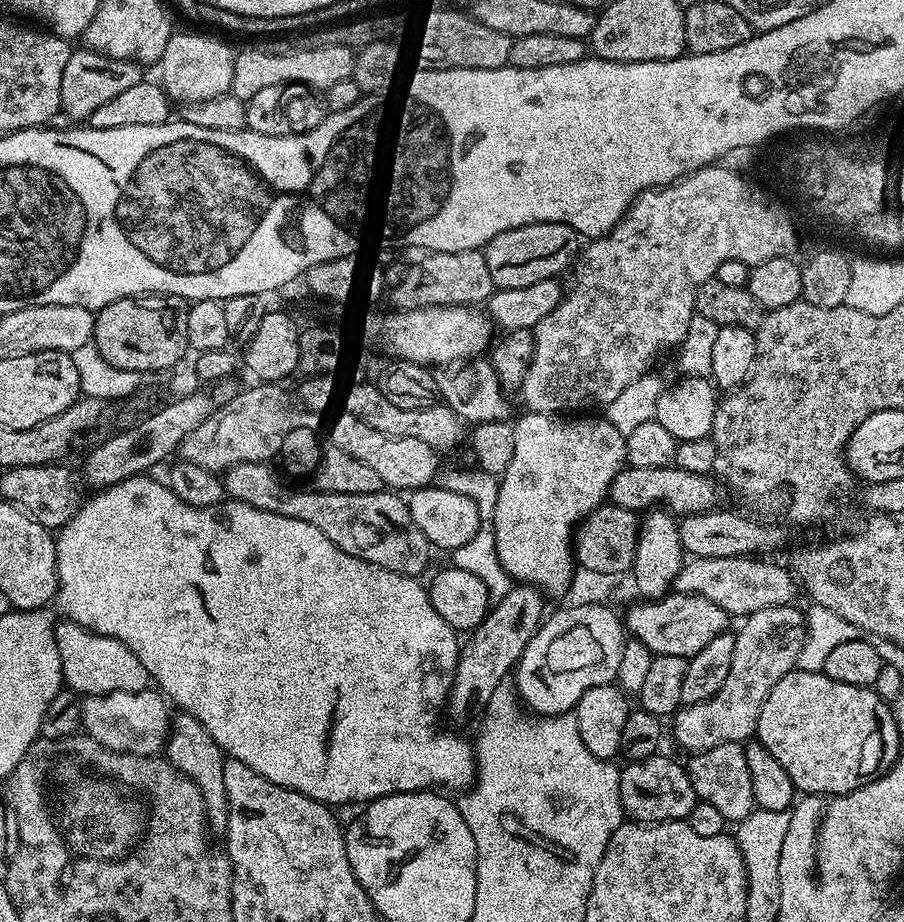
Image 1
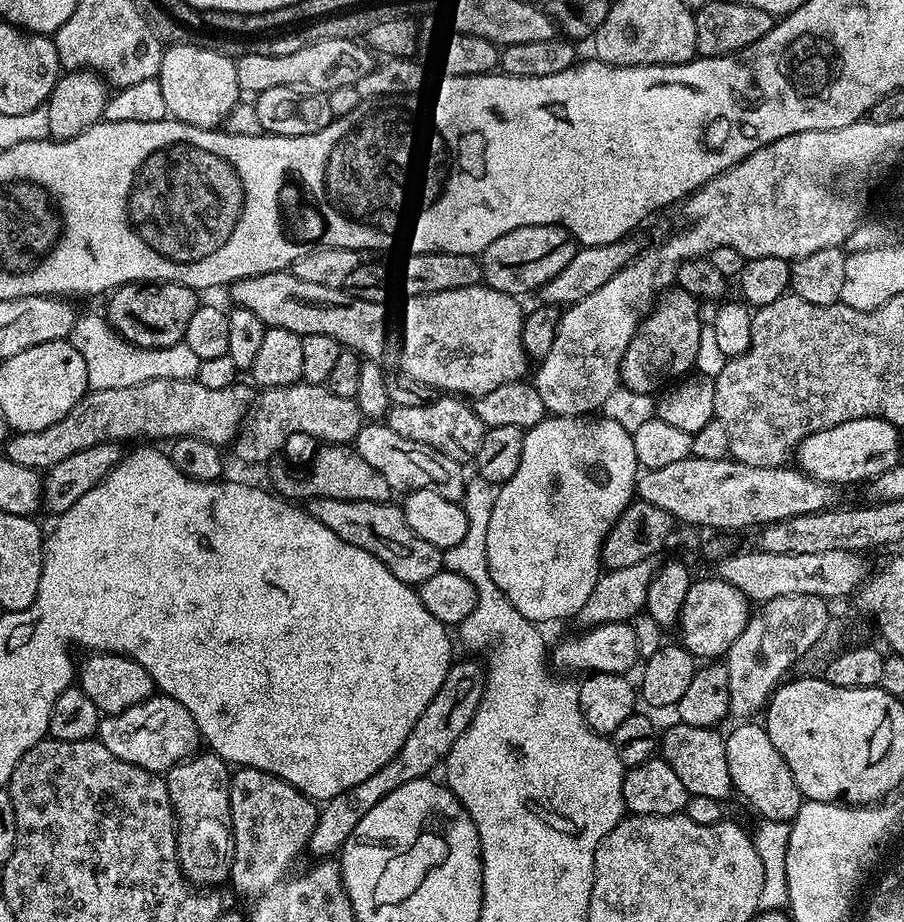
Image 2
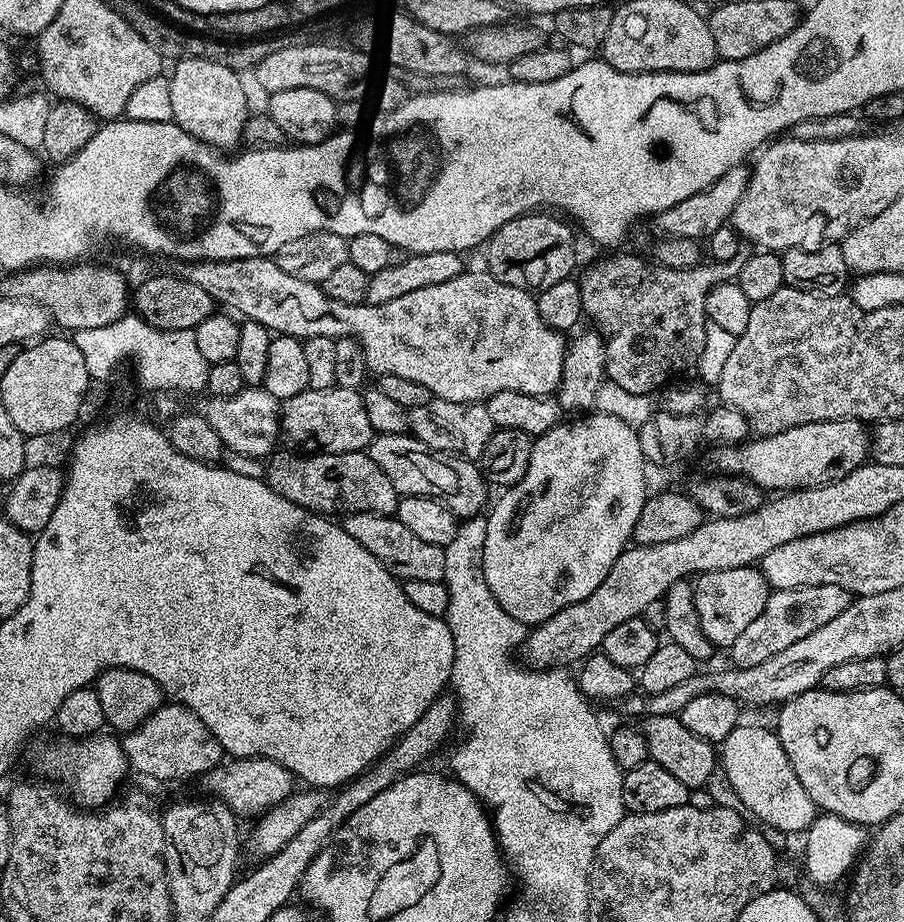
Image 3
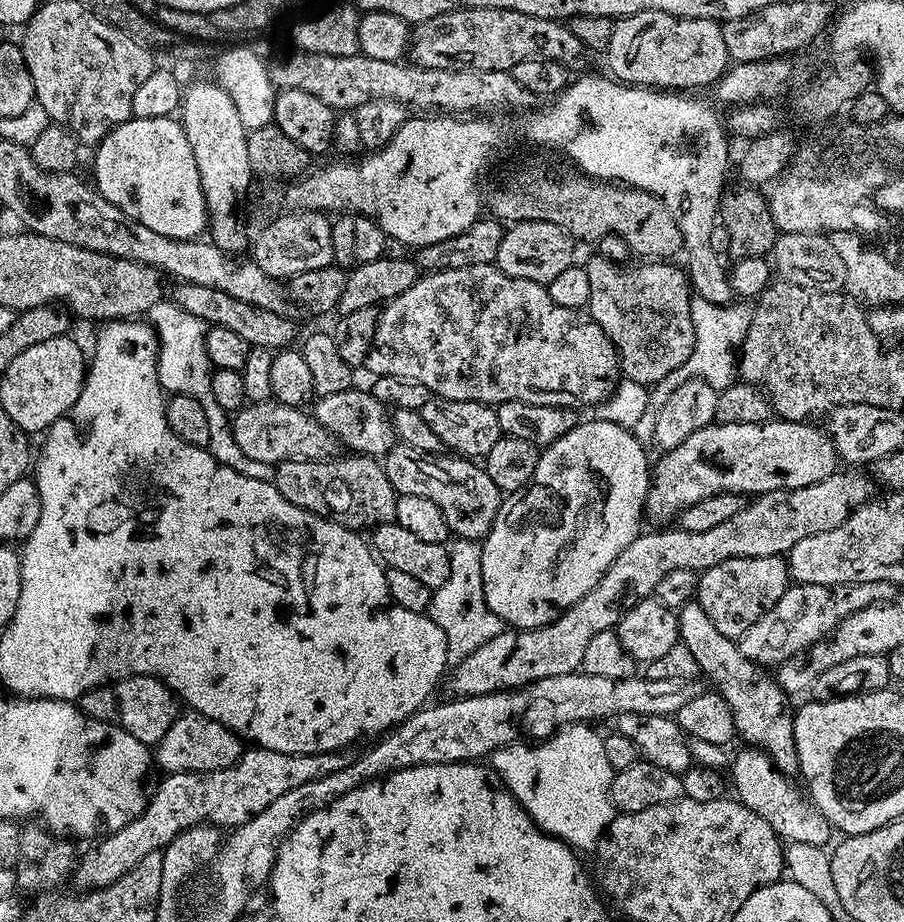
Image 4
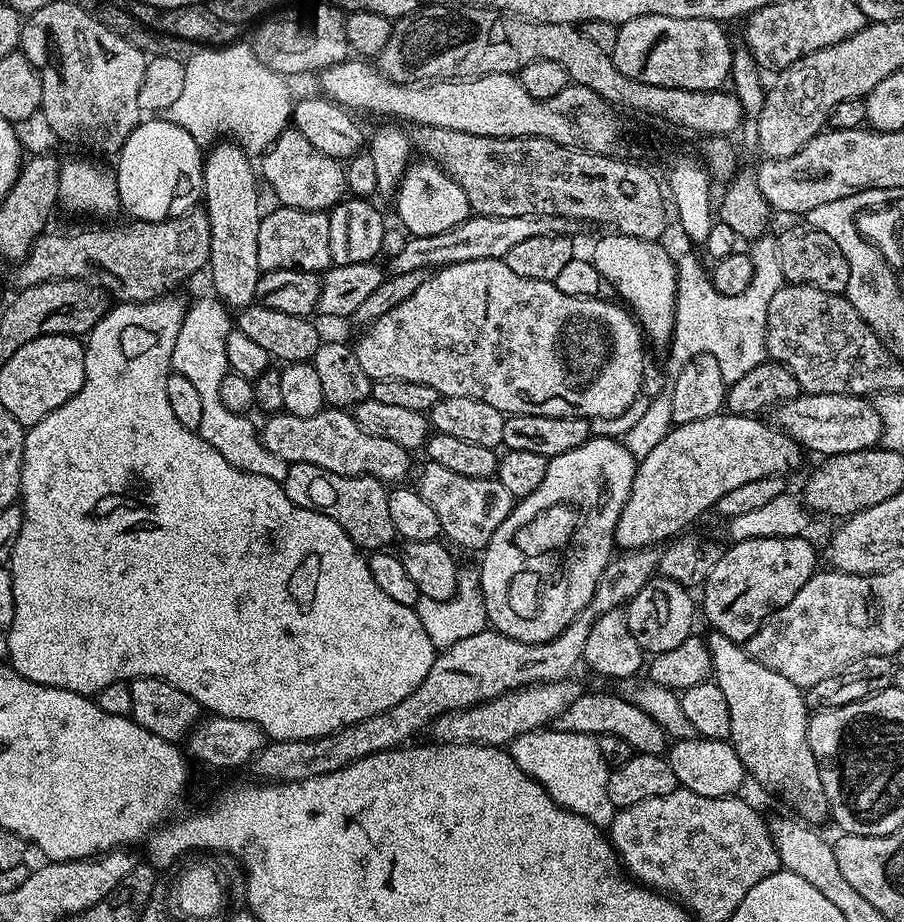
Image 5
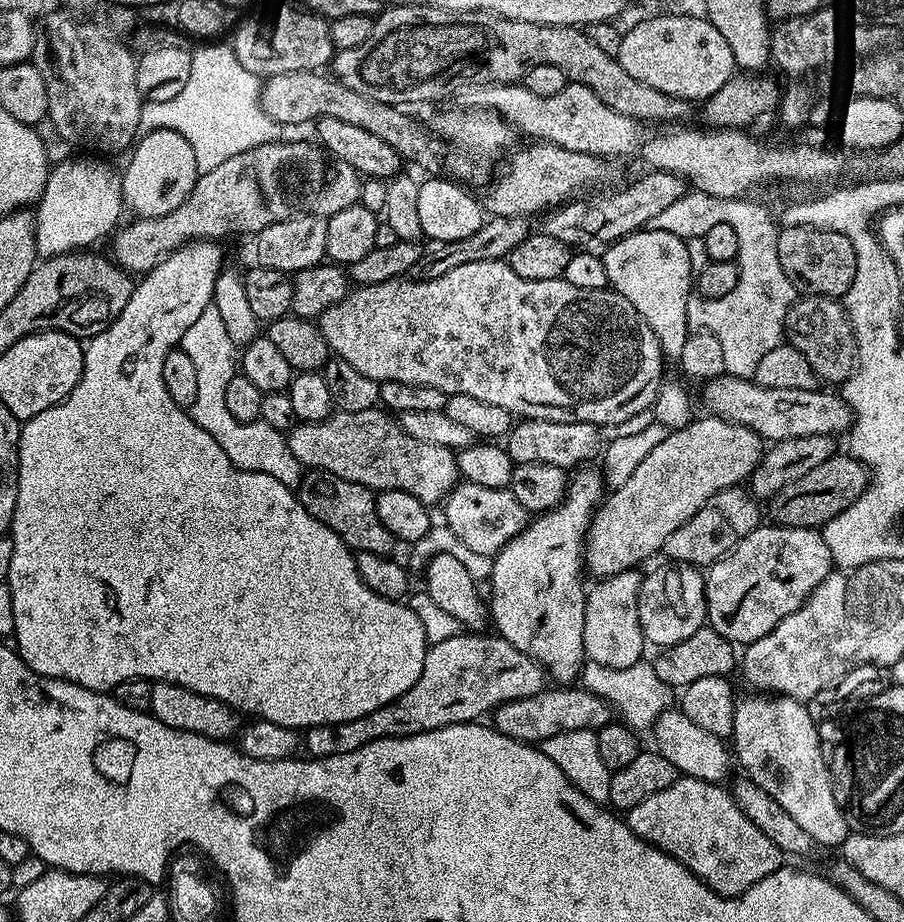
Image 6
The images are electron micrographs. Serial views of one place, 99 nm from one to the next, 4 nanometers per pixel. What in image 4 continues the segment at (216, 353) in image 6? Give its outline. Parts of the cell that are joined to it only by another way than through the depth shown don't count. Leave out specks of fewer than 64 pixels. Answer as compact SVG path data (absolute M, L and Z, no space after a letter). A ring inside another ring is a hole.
M167 299L155 303L146 313L146 318L156 330L159 342L159 360L156 363L156 369L161 389L170 394L181 391L183 395L193 397L196 401L201 402L202 408L206 412L206 418L209 419L210 442L207 448L211 455L216 461L230 466L231 469L237 470L238 473L244 474L248 478L274 482L276 479L275 465L257 462L248 458L246 454L242 454L242 450L234 440L229 415L214 401L214 394L210 387L214 369L207 348L208 325L205 321L182 310Z

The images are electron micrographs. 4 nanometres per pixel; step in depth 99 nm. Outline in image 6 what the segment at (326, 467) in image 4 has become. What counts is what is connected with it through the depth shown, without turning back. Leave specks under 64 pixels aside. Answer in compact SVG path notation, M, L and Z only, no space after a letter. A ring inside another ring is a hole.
M308 470L303 473L298 495L302 506L306 506L306 510L314 514L314 518L330 526L330 530L334 530L334 534L338 534L353 553L393 555L392 547L397 547L398 541L390 534L390 530L386 530L386 526L382 526L382 518L378 516L376 509L376 492L373 489L358 482L346 482L346 478L338 478L329 472Z

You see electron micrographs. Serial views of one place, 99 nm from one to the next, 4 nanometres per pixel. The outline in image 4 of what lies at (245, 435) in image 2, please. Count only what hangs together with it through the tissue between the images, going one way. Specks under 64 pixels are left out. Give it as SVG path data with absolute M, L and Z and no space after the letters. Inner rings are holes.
M354 386L350 390L342 390L342 394L326 394L325 396L319 397L314 404L314 415L319 424L326 426L326 430L333 432L337 441L343 447L345 444L348 447L345 449L351 450L353 453L362 456L371 456L373 458L383 458L398 443L390 410L385 404L378 402L378 398L374 398L371 391L364 389L363 392L360 386Z

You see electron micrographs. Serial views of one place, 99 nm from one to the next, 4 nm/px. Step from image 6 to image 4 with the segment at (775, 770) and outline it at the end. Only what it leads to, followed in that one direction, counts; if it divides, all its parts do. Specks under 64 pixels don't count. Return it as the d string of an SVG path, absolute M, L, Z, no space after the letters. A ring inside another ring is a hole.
M696 599L678 609L676 617L680 631L679 643L690 650L694 662L698 662L701 673L710 681L711 687L719 692L732 711L736 736L744 739L743 743L755 746L773 761L778 771L792 774L800 767L798 750L794 746L794 715L793 709L788 709L789 697L781 690L779 684L771 675L763 676L761 669L752 661L747 660L740 652L737 641L714 627L714 622L706 618L706 610Z

